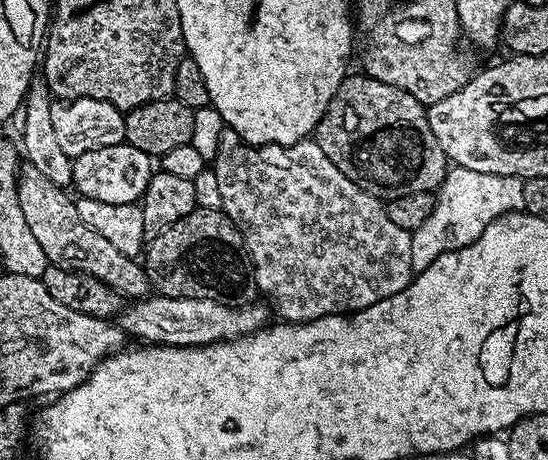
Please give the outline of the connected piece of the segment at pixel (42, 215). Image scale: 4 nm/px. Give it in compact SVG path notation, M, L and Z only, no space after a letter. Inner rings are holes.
M25 161L17 177L17 188L27 227L51 265L91 274L130 300L149 295L152 285L147 269L137 259L127 257L114 244L108 243L98 232L87 227L78 213L75 199L67 195L65 187L54 184L38 168Z

